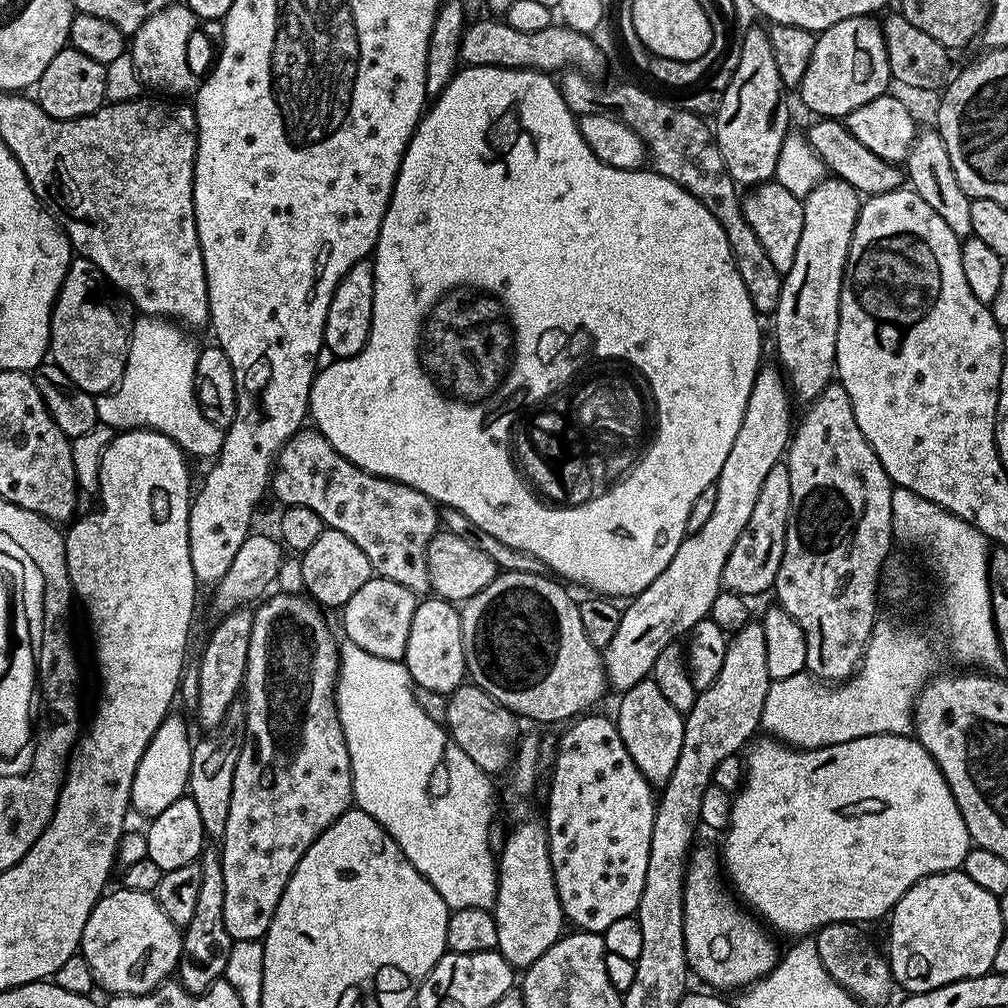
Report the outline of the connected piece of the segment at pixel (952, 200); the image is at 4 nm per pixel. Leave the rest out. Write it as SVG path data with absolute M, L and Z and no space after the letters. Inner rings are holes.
M935 130L917 131L916 141L912 143L912 148L908 151L906 161L906 180L913 192L918 193L922 202L954 230L954 234L961 238L967 238L972 235L970 226L970 206L972 200L958 186L958 177L954 175L954 166L950 166L950 154L946 154L946 142L942 142L940 133Z

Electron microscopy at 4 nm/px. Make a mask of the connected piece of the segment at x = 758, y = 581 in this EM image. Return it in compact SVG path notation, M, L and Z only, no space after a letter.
M781 462L770 469L770 474L766 474L766 482L762 482L762 494L758 494L758 503L750 513L750 522L746 522L746 530L738 534L738 542L734 542L730 558L726 558L721 585L727 591L753 598L752 596L760 596L767 588L769 591L775 585L778 566L784 553L789 514L790 470L787 463Z

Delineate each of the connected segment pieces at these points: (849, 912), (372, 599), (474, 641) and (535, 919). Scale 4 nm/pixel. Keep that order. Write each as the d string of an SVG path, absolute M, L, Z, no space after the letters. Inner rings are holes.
M874 734L866 738L854 738L850 742L797 750L775 738L764 739L768 740L757 739L747 749L749 752L748 756L746 755L746 779L732 796L732 809L728 812L726 831L722 836L722 868L735 895L769 929L792 936L788 938L804 938L815 933L817 928L834 922L865 922L864 920L876 920L879 916L887 917L902 898L902 894L910 890L910 886L914 886L927 876L957 871L963 865L969 849L973 847L972 839L942 770L934 762L931 754L920 745L919 740L908 734Z
M379 578L368 580L342 609L347 643L366 650L366 654L374 654L374 658L403 661L417 603L417 593L406 590L406 586L398 586L398 582Z
M500 572L492 579L490 586L486 586L486 590L478 590L478 594L474 594L468 600L463 601L462 607L459 609L460 625L462 626L462 646L464 647L464 666L471 683L480 687L490 698L496 699L502 706L515 713L517 717L524 720L525 718L537 720L540 724L556 724L559 720L568 722L581 714L587 713L591 709L588 708L591 704L596 704L603 698L604 688L609 687L608 677L604 675L604 658L601 649L596 648L590 642L590 638L586 638L586 629L582 627L580 605L575 599L572 601L571 594L563 586L565 587L559 579L548 574Z
M543 819L514 825L504 840L504 849L501 852L499 849L494 915L498 926L497 949L516 970L538 962L565 931L566 921L550 866L548 830Z

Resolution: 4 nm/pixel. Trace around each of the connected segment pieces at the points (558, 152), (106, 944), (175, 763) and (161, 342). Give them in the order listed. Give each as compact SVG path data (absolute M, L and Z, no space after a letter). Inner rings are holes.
M464 66L457 71L456 76L446 86L446 90L442 90L442 94L431 101L430 107L421 116L418 126L410 138L408 148L404 151L404 157L394 182L392 197L388 203L386 214L382 218L382 230L378 234L374 253L374 314L370 326L370 338L364 349L358 354L337 358L330 366L317 371L316 376L312 379L310 402L308 403L310 420L311 423L316 423L313 424L315 431L322 433L330 442L330 446L334 446L334 450L338 450L338 454L342 454L350 462L354 462L354 466L358 466L375 476L397 480L400 484L405 484L422 494L426 494L437 505L453 508L466 514L466 518L470 518L470 522L475 522L476 525L482 526L482 530L494 534L494 538L498 538L498 542L506 542L506 546L514 546L526 550L526 554L534 554L542 561L545 569L551 570L557 577L563 578L565 581L577 580L578 583L585 584L588 590L593 593L609 598L620 598L616 596L631 598L642 590L646 590L646 586L650 586L650 582L654 582L654 578L658 578L658 574L662 574L662 570L666 570L666 566L670 566L670 558L674 558L678 546L684 541L688 532L686 518L690 518L690 506L694 506L694 498L698 498L698 494L702 494L702 490L715 485L722 465L726 463L726 458L730 455L730 446L734 446L734 438L738 438L738 426L742 426L742 414L746 414L746 406L750 398L750 390L754 386L754 378L762 367L762 361L760 361L762 359L760 321L762 321L761 317L750 302L750 294L746 294L746 286L742 286L742 278L738 278L738 270L732 257L730 242L726 242L726 234L722 230L722 226L718 226L718 218L714 218L714 214L710 214L710 210L706 210L706 206L702 206L702 202L698 202L698 198L694 198L686 190L682 190L682 186L670 182L670 178L660 176L654 170L634 168L618 170L614 166L603 164L590 150L590 146L586 146L586 138L582 138L580 133L577 113L568 109L560 93L559 83L549 73L537 72L535 68L495 68L494 66L474 68ZM484 292L494 303L504 307L504 316L508 319L509 326L512 327L512 353L508 356L508 368L484 368L484 348L504 348L508 344L508 340L504 336L484 336ZM568 356L570 358L600 358L600 364L634 364L634 366L638 366L654 394L654 402L656 403L656 435L652 437L651 444L648 445L648 449L634 466L634 470L630 470L630 474L619 480L612 490L606 490L601 497L590 499L587 507L578 510L566 509L563 506L552 507L550 504L539 501L538 498L530 498L529 491L524 492L524 489L520 489L507 471L510 458L508 458L508 425L506 420L515 416L516 408L525 405L525 400L529 397L532 388L530 384L534 383L535 380L537 382L534 388L538 392L547 390L548 382L556 382L556 372L562 372L560 364L568 364Z
M120 886L117 887L117 892L113 890L105 891L104 895L96 901L94 910L90 910L90 918L86 918L86 926L82 930L82 938L80 939L79 951L86 958L86 962L90 962L90 970L94 974L97 985L102 989L105 988L105 993L108 994L146 994L154 991L158 985L165 983L169 979L168 976L177 971L180 963L180 941L182 939L181 929L174 926L174 922L170 922L170 918L166 918L166 914L160 909L160 903L156 900L155 895L150 892L139 892L138 890L130 890L129 888Z
M178 712L169 713L155 731L154 738L136 767L130 805L134 812L137 811L146 818L153 818L162 814L167 806L185 795L193 747L185 720L178 715Z
M168 318L137 319L132 328L125 372L111 392L96 396L96 419L113 430L153 428L166 434L189 457L216 458L224 445L225 429L214 426L202 414L196 400L194 378L200 348L187 334L179 323Z

